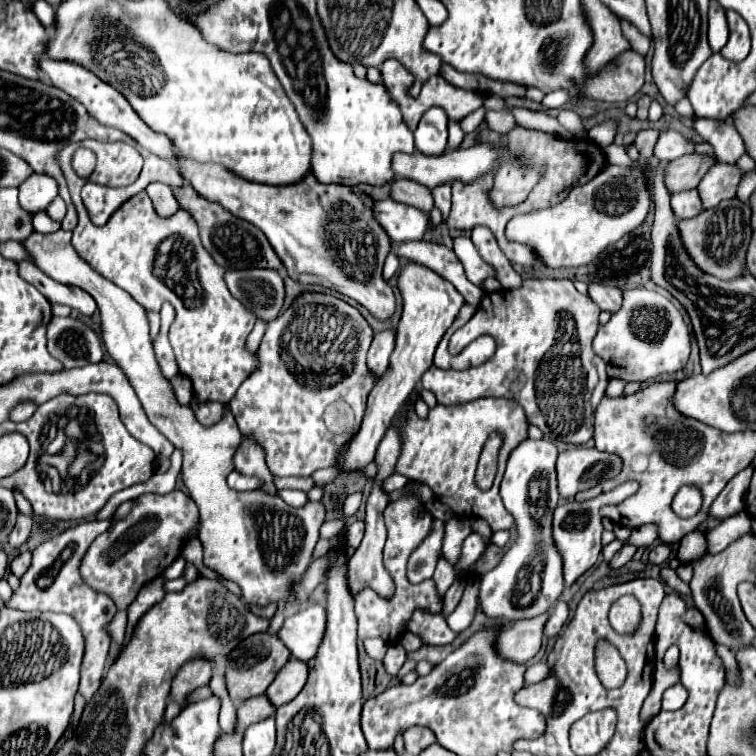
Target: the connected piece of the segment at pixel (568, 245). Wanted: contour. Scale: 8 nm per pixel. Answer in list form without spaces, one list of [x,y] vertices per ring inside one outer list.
[[[645,163],[629,167],[609,165],[589,183],[573,187],[561,203],[543,211],[515,215],[507,223],[505,235],[509,241],[527,243],[547,267],[581,267],[591,263],[603,249],[635,231],[645,221],[651,205],[653,199]]]

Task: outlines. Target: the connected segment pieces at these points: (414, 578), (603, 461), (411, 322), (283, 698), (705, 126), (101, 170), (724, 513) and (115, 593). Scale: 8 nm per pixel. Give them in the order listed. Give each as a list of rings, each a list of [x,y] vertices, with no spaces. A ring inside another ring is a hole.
[[[435,519],[435,527],[433,527],[431,535],[427,537],[427,543],[423,543],[423,547],[419,547],[417,551],[411,553],[411,559],[409,559],[411,583],[421,583],[423,579],[433,577],[437,561],[441,559],[443,537],[445,537],[445,525],[443,525],[443,521]]]
[[[575,447],[559,453],[557,479],[559,495],[563,499],[575,497],[575,493],[595,487],[595,483],[613,479],[621,473],[623,461],[619,455],[595,451],[589,447]]]
[[[415,261],[403,263],[397,275],[397,287],[403,299],[403,315],[397,327],[397,343],[391,355],[391,365],[387,373],[379,377],[375,389],[369,395],[367,415],[361,423],[361,429],[347,445],[347,451],[343,451],[341,455],[341,471],[357,471],[373,461],[377,445],[383,439],[387,427],[391,425],[391,419],[419,387],[423,373],[433,365],[433,355],[441,337],[453,325],[459,309],[465,305],[463,297],[451,283],[447,283],[441,275]]]
[[[291,659],[283,667],[283,671],[279,671],[279,677],[275,677],[275,681],[269,685],[267,697],[275,707],[295,699],[301,687],[307,683],[307,675],[309,675],[309,665],[305,661]]]
[[[695,119],[695,131],[715,149],[719,161],[735,163],[747,151],[743,137],[729,121]]]
[[[99,141],[97,167],[91,181],[109,187],[121,187],[133,183],[143,167],[143,157],[139,151],[123,141],[103,143]]]
[[[753,467],[743,469],[739,475],[735,475],[735,479],[731,479],[731,483],[727,483],[727,487],[719,493],[719,497],[713,503],[713,517],[723,521],[735,513],[739,513],[745,507],[745,491],[749,487],[753,475]]]
[[[179,489],[167,495],[149,493],[139,499],[125,501],[117,507],[111,529],[99,535],[83,555],[79,565],[81,579],[95,591],[109,595],[117,609],[127,609],[139,589],[161,575],[179,557],[181,543],[197,521],[199,511],[195,501]]]

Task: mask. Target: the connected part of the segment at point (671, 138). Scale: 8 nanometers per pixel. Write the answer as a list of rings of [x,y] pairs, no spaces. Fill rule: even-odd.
[[[661,131],[659,133],[659,139],[655,143],[655,149],[653,149],[653,155],[657,159],[665,159],[665,161],[673,161],[677,159],[679,155],[685,155],[685,153],[693,153],[693,143],[683,139],[683,135],[679,135],[677,131]]]

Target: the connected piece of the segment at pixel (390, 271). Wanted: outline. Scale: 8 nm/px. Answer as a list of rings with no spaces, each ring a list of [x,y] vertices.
[[[389,253],[389,255],[387,255],[387,259],[385,259],[385,267],[383,267],[383,279],[385,279],[385,281],[389,281],[389,279],[397,273],[399,265],[401,265],[399,257],[397,257],[395,253]]]

